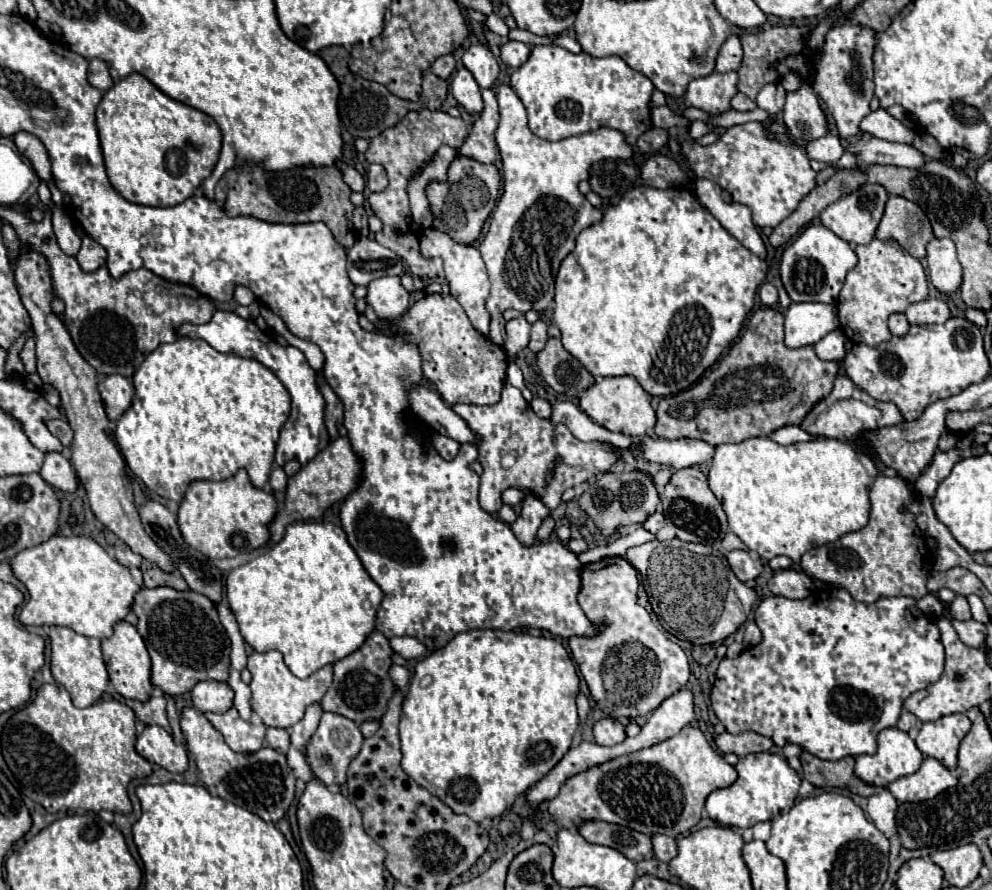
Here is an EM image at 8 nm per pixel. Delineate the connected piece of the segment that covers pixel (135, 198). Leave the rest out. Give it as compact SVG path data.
M141 74L125 76L103 94L97 128L109 182L125 200L143 206L167 208L193 196L221 152L221 130L211 116L175 102Z

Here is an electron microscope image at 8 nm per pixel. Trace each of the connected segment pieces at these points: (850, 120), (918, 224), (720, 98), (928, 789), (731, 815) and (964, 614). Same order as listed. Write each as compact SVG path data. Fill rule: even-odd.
M861 24L833 26L825 38L821 54L817 54L813 70L813 90L825 102L831 114L837 134L847 140L859 132L859 122L871 112L869 102L873 98L873 50L877 44L877 32Z
M889 196L875 236L879 240L895 240L913 258L923 260L927 242L933 240L933 230L929 218L917 204L901 196Z
M713 72L705 78L689 82L685 102L711 116L721 116L731 110L731 98L737 94L737 72Z
M925 758L915 774L891 782L887 790L897 802L925 802L953 786L957 786L957 778L939 760Z
M749 754L739 760L735 766L739 778L729 788L715 790L707 796L705 810L711 820L723 826L735 826L735 828L751 828L757 822L769 822L773 820L781 810L791 808L795 804L801 780L797 772L787 764L787 760L779 754Z
M957 596L953 604L949 604L949 612L955 620L971 620L971 610L967 606L965 596Z

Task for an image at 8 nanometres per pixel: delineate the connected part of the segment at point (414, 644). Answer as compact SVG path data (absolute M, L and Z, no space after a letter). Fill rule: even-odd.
M403 636L403 638L391 638L389 642L391 642L393 652L401 654L405 660L409 660L409 658L425 658L425 656L431 654L429 650L423 650L423 644L419 640L415 640L415 638Z

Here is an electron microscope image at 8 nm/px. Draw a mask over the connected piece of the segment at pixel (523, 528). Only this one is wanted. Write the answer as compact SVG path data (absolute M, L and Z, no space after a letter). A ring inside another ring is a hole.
M527 496L523 500L523 506L521 506L521 514L519 518L511 524L511 530L515 532L515 536L525 544L525 546L531 546L535 536L537 536L537 530L541 526L541 522L545 520L545 516L549 516L549 510L547 506L543 506L539 502L539 498L535 496Z

